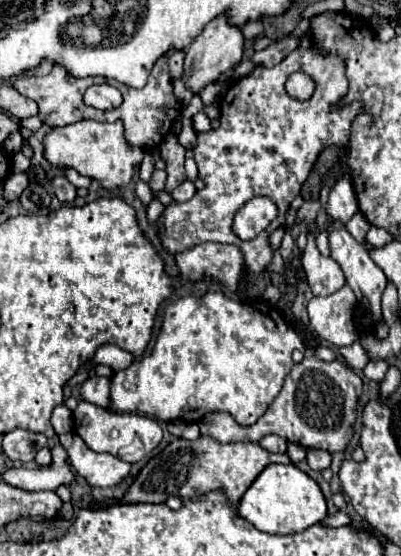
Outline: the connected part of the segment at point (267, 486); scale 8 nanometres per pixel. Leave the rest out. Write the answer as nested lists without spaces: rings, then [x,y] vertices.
[[[269,465],[241,497],[239,515],[255,525],[259,531],[291,535],[321,523],[327,517],[327,501],[319,485],[295,465]]]

